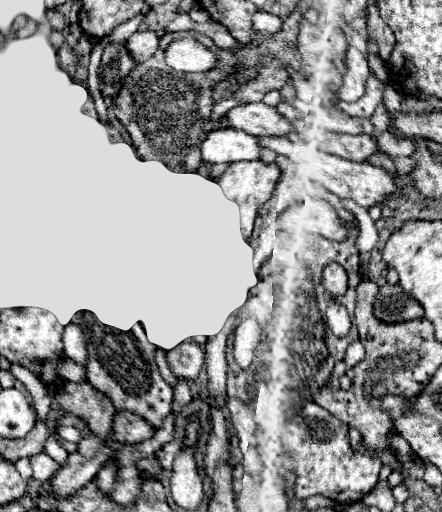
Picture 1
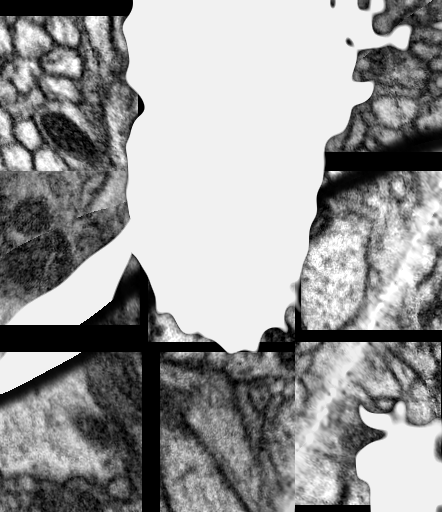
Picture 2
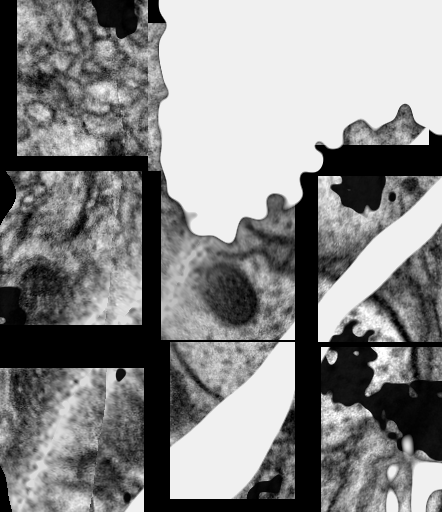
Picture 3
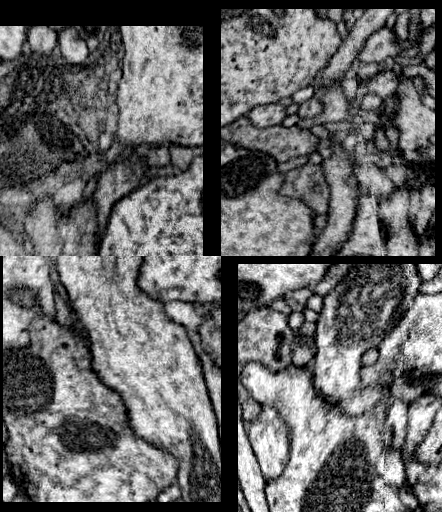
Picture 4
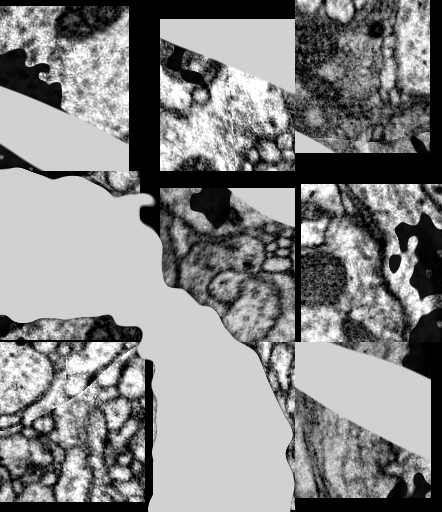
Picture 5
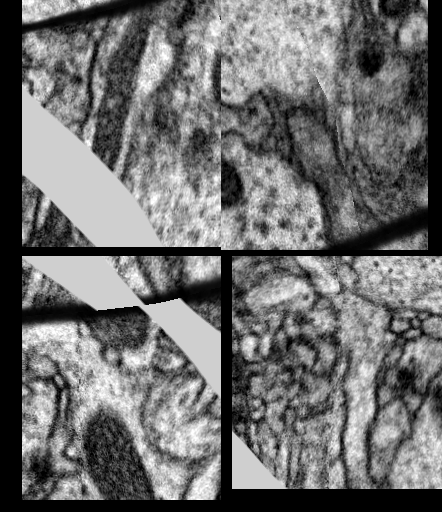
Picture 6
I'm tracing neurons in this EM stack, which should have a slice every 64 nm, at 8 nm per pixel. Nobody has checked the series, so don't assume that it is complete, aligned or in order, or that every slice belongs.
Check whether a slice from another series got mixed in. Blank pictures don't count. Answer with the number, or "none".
1

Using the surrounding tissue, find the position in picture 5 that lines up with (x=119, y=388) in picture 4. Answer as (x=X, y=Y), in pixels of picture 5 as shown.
(x=397, y=304)

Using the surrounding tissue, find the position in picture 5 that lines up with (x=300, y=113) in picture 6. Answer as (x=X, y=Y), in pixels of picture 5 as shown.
(x=423, y=98)

